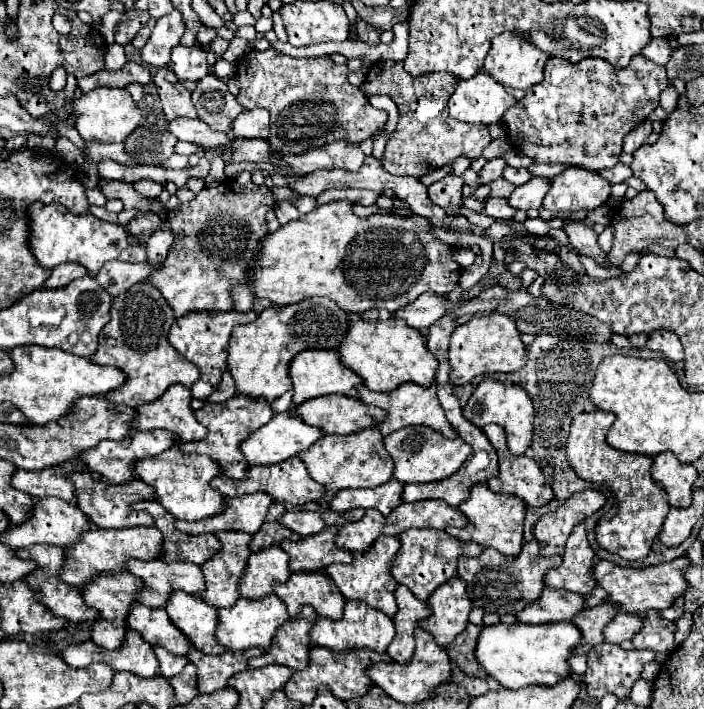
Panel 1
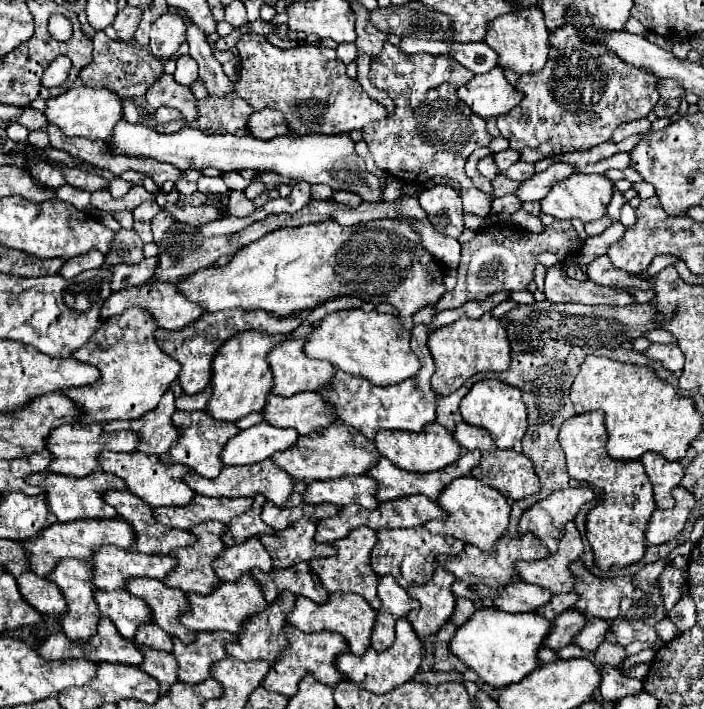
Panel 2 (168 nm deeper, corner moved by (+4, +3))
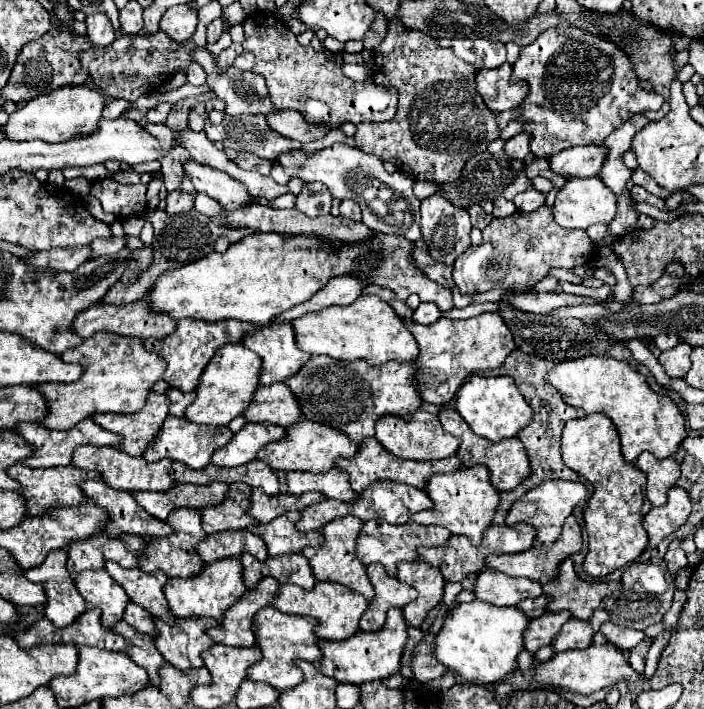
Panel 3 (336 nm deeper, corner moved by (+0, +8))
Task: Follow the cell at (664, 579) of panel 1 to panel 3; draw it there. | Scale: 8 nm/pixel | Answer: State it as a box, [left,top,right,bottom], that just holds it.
[541,558,619,620]

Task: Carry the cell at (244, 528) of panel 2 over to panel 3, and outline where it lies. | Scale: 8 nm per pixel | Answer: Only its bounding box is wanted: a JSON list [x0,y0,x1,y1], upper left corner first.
[201,483,255,534]

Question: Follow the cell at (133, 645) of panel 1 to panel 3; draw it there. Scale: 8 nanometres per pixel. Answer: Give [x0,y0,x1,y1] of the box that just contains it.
[59,608,131,650]

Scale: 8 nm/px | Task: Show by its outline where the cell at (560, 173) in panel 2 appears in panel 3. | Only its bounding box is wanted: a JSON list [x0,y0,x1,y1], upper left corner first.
[551,146,607,176]

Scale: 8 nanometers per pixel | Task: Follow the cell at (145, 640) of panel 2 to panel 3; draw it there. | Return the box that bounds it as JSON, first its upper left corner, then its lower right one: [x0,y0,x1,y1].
[123,602,155,636]

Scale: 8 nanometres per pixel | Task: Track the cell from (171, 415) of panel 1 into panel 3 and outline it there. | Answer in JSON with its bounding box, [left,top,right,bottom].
[93,392,169,456]

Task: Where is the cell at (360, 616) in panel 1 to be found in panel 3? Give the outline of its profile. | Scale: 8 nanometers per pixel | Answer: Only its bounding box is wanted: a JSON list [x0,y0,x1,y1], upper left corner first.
[273,582,367,640]

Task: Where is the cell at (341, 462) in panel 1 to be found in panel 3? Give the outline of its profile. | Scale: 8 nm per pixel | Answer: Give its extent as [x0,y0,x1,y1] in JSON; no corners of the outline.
[259,420,357,472]

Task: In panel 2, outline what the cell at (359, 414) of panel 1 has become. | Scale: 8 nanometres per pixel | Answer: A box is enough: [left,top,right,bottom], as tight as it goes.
[265,393,337,435]

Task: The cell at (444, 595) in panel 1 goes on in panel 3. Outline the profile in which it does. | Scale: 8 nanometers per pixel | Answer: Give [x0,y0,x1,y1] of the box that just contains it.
[397,558,443,626]

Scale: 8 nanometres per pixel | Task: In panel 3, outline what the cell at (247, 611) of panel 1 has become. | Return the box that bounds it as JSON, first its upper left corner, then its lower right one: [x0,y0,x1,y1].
[163,558,247,618]

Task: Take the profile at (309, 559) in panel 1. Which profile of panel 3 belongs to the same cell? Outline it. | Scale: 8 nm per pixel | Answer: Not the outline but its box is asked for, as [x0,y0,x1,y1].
[249,512,323,556]

